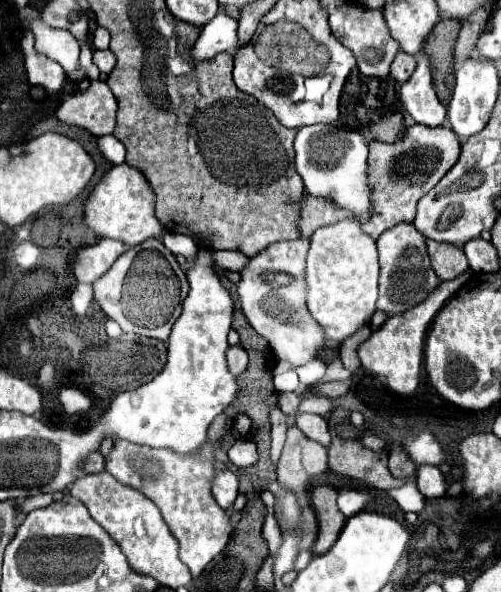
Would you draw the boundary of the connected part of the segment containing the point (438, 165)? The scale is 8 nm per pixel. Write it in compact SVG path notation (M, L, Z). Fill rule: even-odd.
M417 123L407 127L403 139L397 139L393 143L371 139L367 159L367 185L373 191L373 211L369 221L361 223L363 231L377 239L383 231L399 223L411 223L415 219L417 201L429 189L433 189L433 185L455 165L459 151L461 143L449 127L427 127Z

